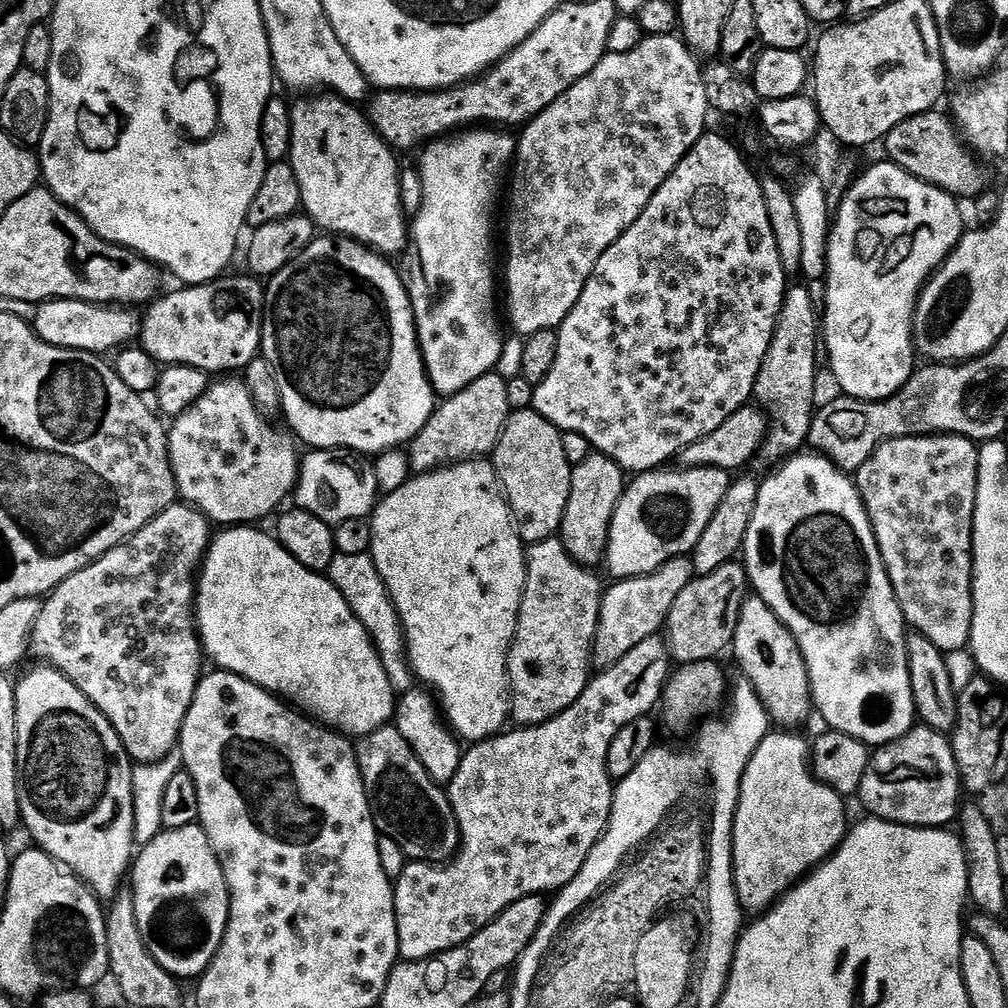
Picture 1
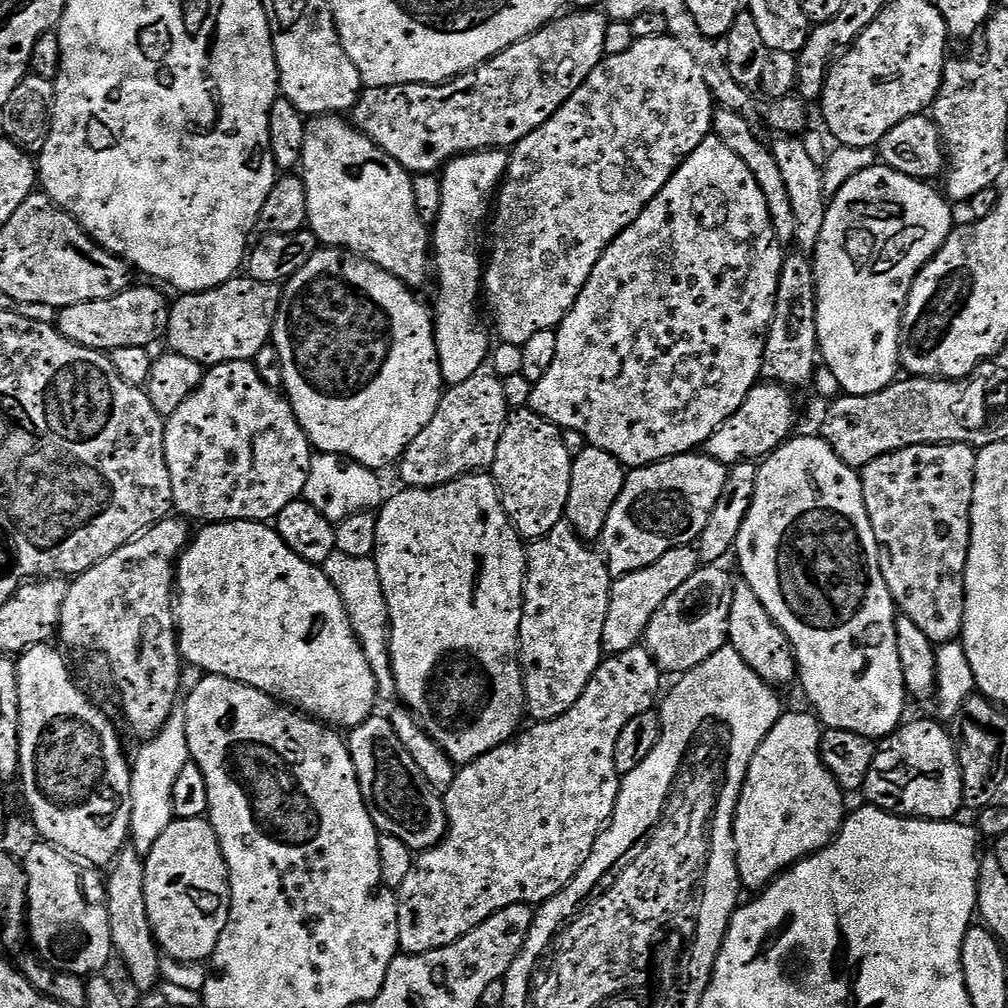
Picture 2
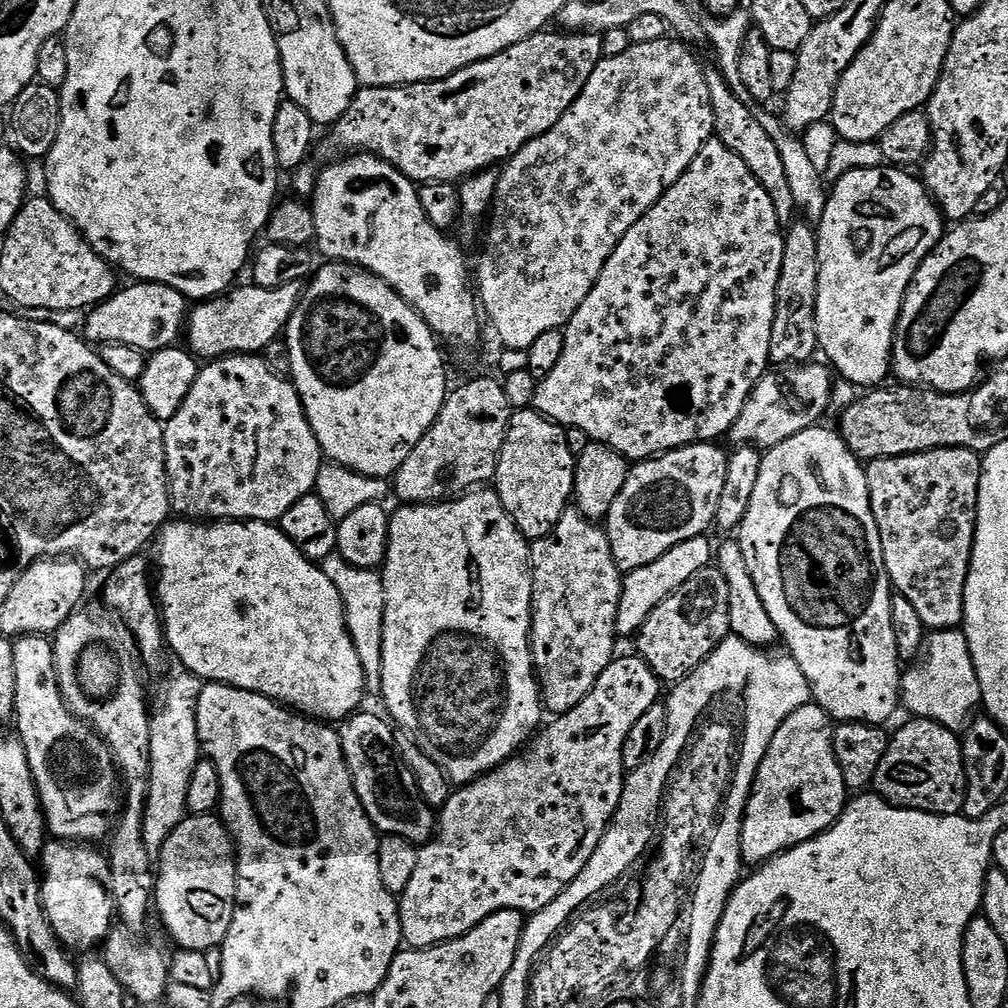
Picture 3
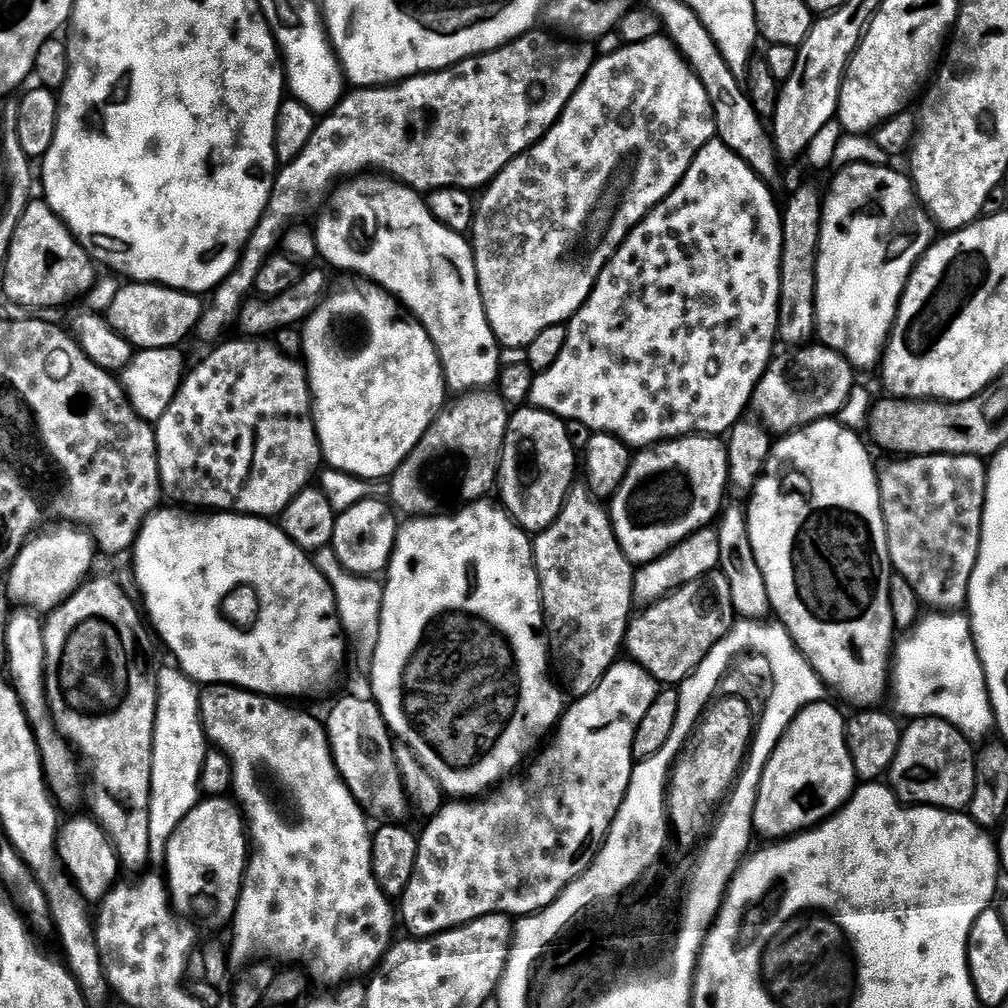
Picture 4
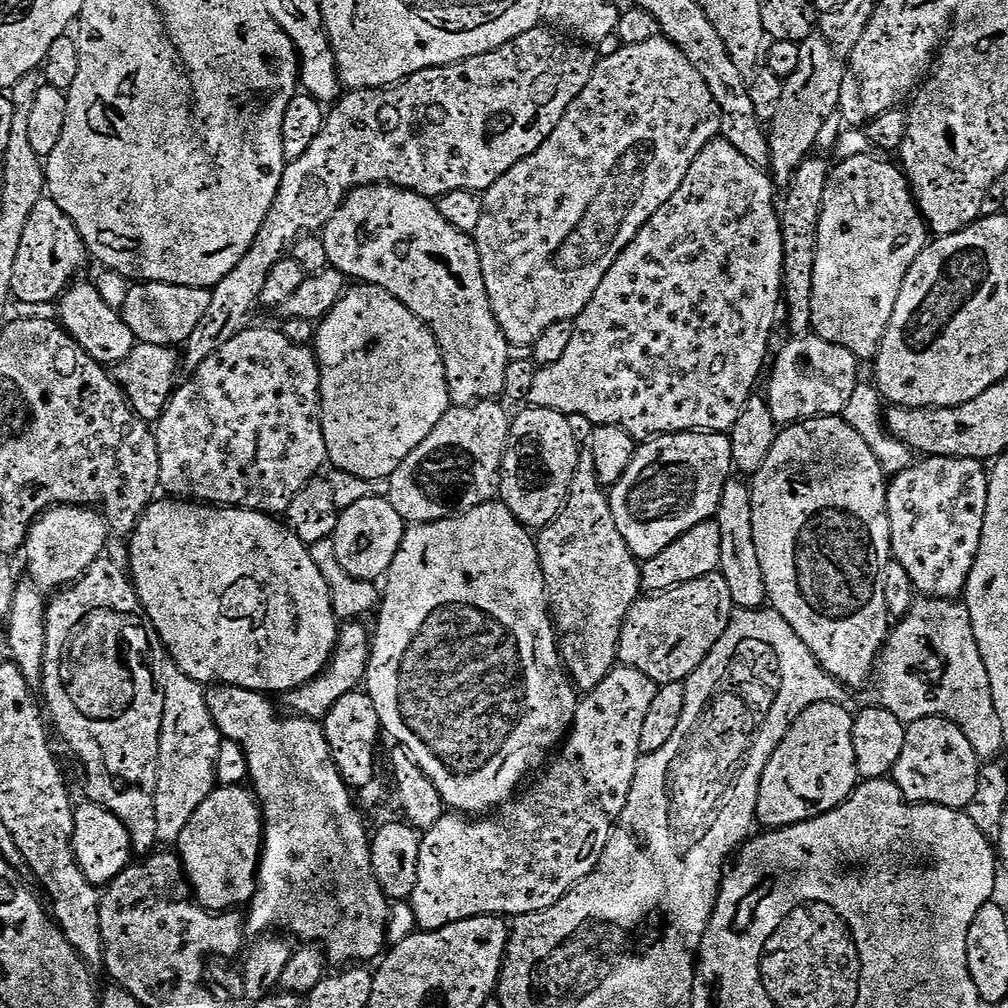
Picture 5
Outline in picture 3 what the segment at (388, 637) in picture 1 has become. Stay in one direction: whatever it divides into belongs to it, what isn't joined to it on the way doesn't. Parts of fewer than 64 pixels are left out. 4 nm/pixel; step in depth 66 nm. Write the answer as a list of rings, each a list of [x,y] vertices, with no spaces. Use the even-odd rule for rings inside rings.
[[[338,554],[325,558],[322,561],[322,567],[326,578],[334,582],[342,598],[348,633],[354,642],[354,650],[358,650],[358,658],[362,658],[367,691],[380,694],[382,693],[382,638],[384,637],[384,611],[386,610],[384,577],[377,569],[356,566]]]

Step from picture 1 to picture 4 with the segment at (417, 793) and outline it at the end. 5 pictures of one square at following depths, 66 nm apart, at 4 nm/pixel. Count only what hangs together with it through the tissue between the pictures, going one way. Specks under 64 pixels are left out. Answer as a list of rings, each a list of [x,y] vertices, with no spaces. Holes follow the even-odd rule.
[[[344,696],[332,708],[326,719],[328,740],[332,744],[332,757],[336,759],[336,769],[348,784],[360,807],[373,808],[388,822],[400,822],[410,812],[410,799],[404,784],[404,772],[396,757],[397,745],[388,731],[386,722],[375,700],[360,696]]]

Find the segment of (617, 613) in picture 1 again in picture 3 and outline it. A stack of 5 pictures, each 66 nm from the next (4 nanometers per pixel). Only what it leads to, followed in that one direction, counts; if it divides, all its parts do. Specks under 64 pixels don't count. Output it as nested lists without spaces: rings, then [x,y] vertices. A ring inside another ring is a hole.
[[[707,535],[695,536],[672,547],[661,558],[656,559],[646,566],[639,567],[627,573],[621,584],[622,594],[619,598],[618,618],[616,619],[616,632],[621,637],[639,633],[646,618],[660,605],[666,597],[674,593],[682,585],[702,568],[709,567],[714,558],[714,546],[712,548]]]

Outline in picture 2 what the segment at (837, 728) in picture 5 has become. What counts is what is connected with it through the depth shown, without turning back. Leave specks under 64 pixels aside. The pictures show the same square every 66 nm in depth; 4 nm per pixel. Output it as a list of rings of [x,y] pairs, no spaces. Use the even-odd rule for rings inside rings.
[[[785,711],[778,718],[778,722],[770,730],[770,734],[762,742],[762,746],[758,746],[758,750],[754,754],[754,758],[750,758],[750,766],[748,773],[744,779],[744,785],[740,791],[740,801],[736,807],[736,817],[734,818],[733,834],[734,846],[736,847],[736,869],[740,875],[741,885],[745,889],[756,888],[752,890],[763,890],[776,879],[780,873],[797,864],[800,860],[812,856],[816,852],[822,851],[827,844],[832,843],[833,839],[840,832],[840,828],[844,825],[846,819],[846,811],[844,812],[845,793],[840,787],[840,783],[832,777],[830,770],[826,770],[826,766],[822,762],[822,754],[820,753],[820,738],[822,735],[822,725],[811,711],[805,712],[788,712]]]

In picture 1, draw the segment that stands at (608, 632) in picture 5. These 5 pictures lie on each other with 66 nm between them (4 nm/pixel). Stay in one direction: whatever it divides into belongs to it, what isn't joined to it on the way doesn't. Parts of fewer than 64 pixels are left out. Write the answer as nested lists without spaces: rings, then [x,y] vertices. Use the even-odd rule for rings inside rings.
[[[559,538],[540,541],[531,545],[526,552],[526,586],[524,587],[524,597],[522,598],[522,606],[518,614],[518,622],[516,623],[516,637],[512,639],[512,649],[508,655],[508,680],[512,684],[512,714],[511,719],[517,720],[515,723],[520,726],[531,726],[534,724],[545,724],[547,720],[552,720],[560,712],[565,712],[581,694],[587,686],[590,673],[594,668],[593,661],[593,644],[595,642],[595,634],[599,626],[599,610],[603,604],[603,598],[606,591],[605,585],[600,585],[600,580],[595,575],[593,569],[585,568],[584,565],[578,563],[570,553],[566,550],[566,546]]]

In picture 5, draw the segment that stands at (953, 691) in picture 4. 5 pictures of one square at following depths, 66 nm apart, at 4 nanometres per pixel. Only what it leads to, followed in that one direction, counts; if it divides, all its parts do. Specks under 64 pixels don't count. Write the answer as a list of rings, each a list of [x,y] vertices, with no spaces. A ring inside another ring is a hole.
[[[931,598],[917,599],[912,611],[899,621],[891,629],[890,635],[884,645],[884,651],[878,661],[878,680],[880,676],[880,700],[879,707],[890,710],[894,718],[904,721],[905,725],[910,725],[918,719],[926,719],[931,716],[941,716],[942,719],[948,719],[956,723],[965,734],[967,741],[973,746],[981,761],[987,762],[1006,748],[1006,741],[1002,738],[1002,722],[998,722],[998,710],[994,710],[994,698],[990,690],[990,674],[986,674],[986,666],[982,662],[982,654],[978,650],[978,642],[974,638],[972,629],[972,619],[968,613],[967,607],[963,603],[953,602],[951,600],[934,600]]]

